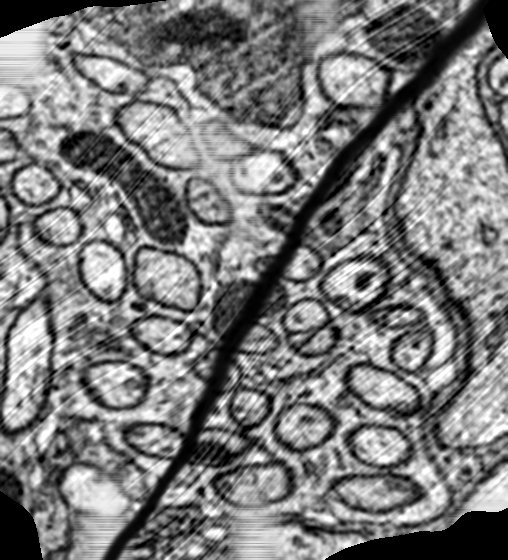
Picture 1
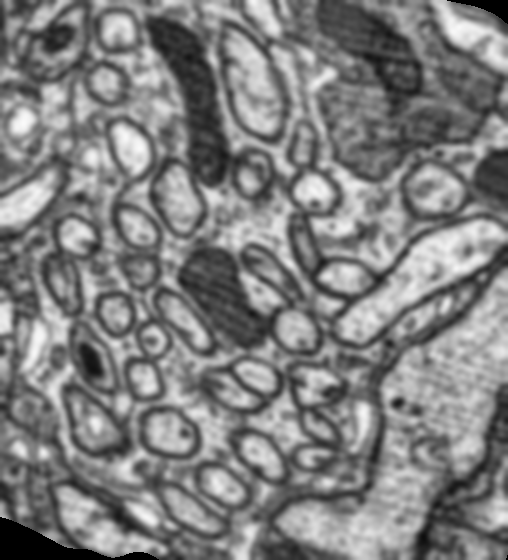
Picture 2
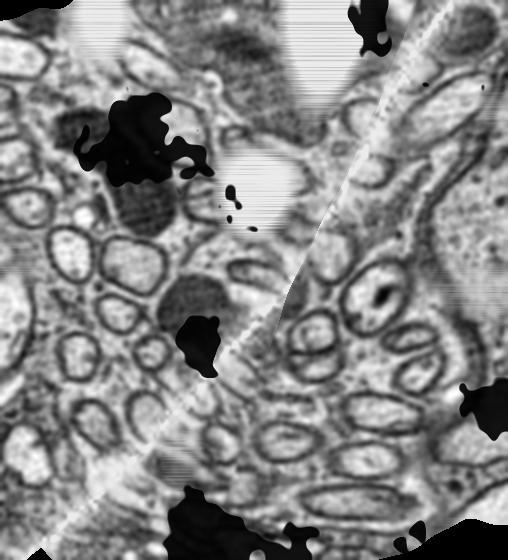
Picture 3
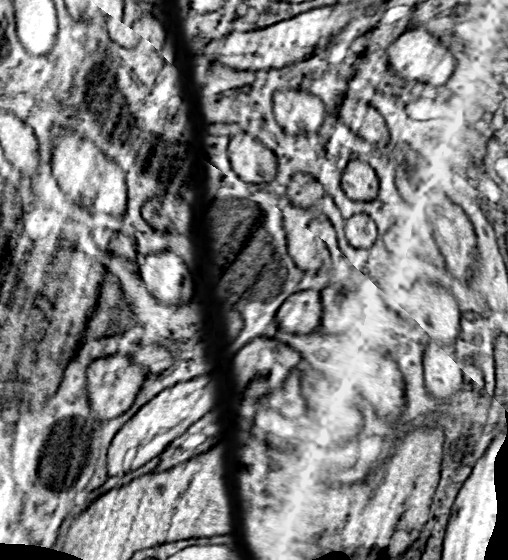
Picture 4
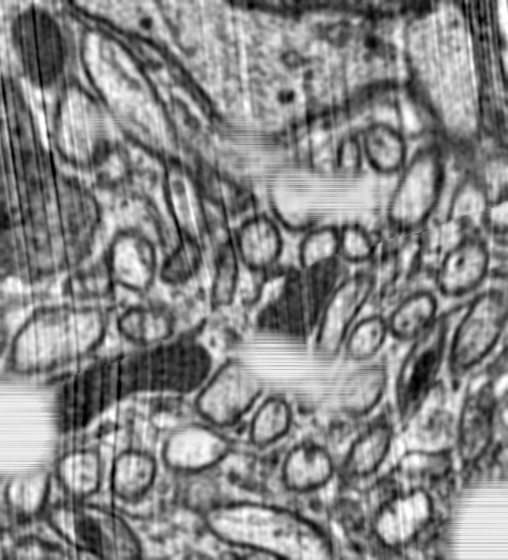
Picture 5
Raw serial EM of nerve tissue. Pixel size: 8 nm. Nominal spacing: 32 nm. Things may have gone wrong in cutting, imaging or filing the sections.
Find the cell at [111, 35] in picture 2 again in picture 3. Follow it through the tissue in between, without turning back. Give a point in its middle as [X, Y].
[14, 161]

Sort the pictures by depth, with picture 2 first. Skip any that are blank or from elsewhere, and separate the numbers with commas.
2, 4, 5, 1, 3

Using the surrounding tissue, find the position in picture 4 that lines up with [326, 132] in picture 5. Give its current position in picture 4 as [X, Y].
[288, 434]

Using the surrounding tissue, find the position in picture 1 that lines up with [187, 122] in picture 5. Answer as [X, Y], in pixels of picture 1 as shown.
[373, 174]

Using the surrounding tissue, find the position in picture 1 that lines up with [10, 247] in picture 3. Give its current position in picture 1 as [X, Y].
[42, 271]

